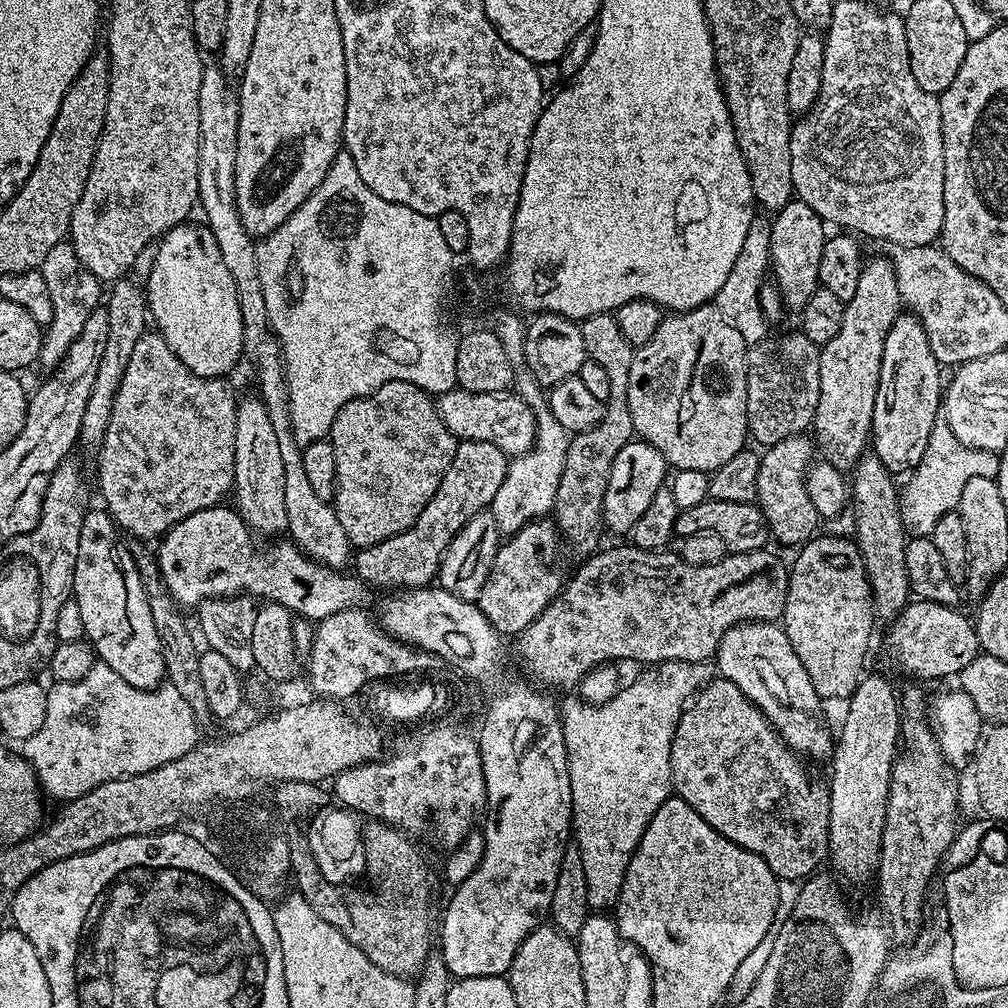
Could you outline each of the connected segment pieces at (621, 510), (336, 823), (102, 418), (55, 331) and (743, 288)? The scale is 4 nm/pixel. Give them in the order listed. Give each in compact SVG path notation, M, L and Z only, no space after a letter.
M633 438L626 446L622 446L622 450L618 450L618 458L614 458L614 466L610 466L610 478L606 482L603 513L605 529L609 533L631 533L634 522L642 518L654 494L658 494L658 490L665 487L669 472L670 466L662 458L662 454L646 441Z
M333 802L331 806L322 806L300 828L306 840L306 852L312 856L312 862L320 878L328 886L358 892L362 890L362 876L370 876L370 850L366 844L366 836L368 836L368 823L371 821L372 817Z
M121 278L111 285L112 293L107 293L106 307L110 318L110 330L106 341L106 351L102 354L102 362L98 362L98 374L94 377L94 390L90 390L90 398L86 402L86 414L82 414L82 430L79 447L98 450L104 441L106 430L110 426L110 414L114 410L114 398L122 386L122 378L126 374L126 366L130 366L130 358L134 355L134 346L138 346L138 338L142 338L150 324L148 297L145 289L140 288L132 278Z
M68 242L54 246L54 250L50 250L50 254L46 254L46 258L40 261L38 271L42 274L42 278L46 278L46 290L50 290L50 302L54 306L52 320L43 329L44 345L40 351L38 364L45 370L51 370L68 353L78 334L82 334L86 318L90 318L95 308L101 307L102 284L94 274L90 274L90 270L82 266L78 254Z
M753 222L750 230L746 230L746 239L742 242L742 250L734 261L734 267L730 269L726 283L716 289L714 301L716 309L726 322L730 322L730 326L734 326L734 330L738 330L738 334L742 334L744 343L749 346L759 344L766 336L766 331L764 332L766 319L760 308L759 294L766 285L771 262L770 227L767 223Z

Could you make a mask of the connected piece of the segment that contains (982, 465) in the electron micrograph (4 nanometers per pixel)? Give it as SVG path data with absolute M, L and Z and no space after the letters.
M942 418L937 419L934 430L930 430L930 442L926 442L926 454L922 462L912 469L908 480L899 489L900 518L904 523L905 533L909 537L931 537L934 525L942 514L959 509L962 489L970 478L990 478L995 480L998 474L1000 457L992 452L983 452L962 446L954 432Z

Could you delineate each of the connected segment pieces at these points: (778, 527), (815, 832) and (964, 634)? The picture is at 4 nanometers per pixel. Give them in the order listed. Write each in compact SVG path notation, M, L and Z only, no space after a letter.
M801 434L767 445L760 456L755 503L764 515L764 523L768 525L771 539L780 544L803 546L817 535L816 524L819 525L821 519L810 502L810 496L806 494L804 481L814 463L812 452L814 456L813 441Z
M723 678L715 679L710 681L709 684L707 681L695 693L694 699L681 711L680 720L676 723L676 729L672 735L672 749L670 750L670 770L672 771L672 786L675 795L679 796L681 800L685 800L718 834L722 834L742 850L746 850L750 854L758 854L758 858L762 858L762 862L766 862L766 866L770 866L770 870L776 875L777 880L803 882L819 869L816 867L823 860L825 863L829 859L830 798L828 797L828 785L823 779L821 781L812 780L811 774L804 769L806 767L805 761L780 739L780 735L772 729L766 717L748 701L746 694L742 694L742 690L738 690L738 686L734 686L734 682Z
M913 599L905 606L904 611L891 621L888 632L888 656L896 663L900 672L913 676L916 680L944 680L947 676L959 677L970 662L974 662L980 652L980 643L976 637L976 630L971 619L968 620L960 613L959 607L951 608L935 604L929 600Z

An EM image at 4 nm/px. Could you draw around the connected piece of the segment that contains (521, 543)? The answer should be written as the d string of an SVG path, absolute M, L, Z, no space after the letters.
M544 518L533 520L522 530L511 533L501 543L478 601L482 614L501 637L519 636L520 632L526 630L526 626L530 626L530 622L534 622L534 618L538 618L538 614L542 614L542 610L546 610L546 606L558 595L562 587L560 568L556 565L556 555L559 552L562 552L562 544L558 539L558 533Z

